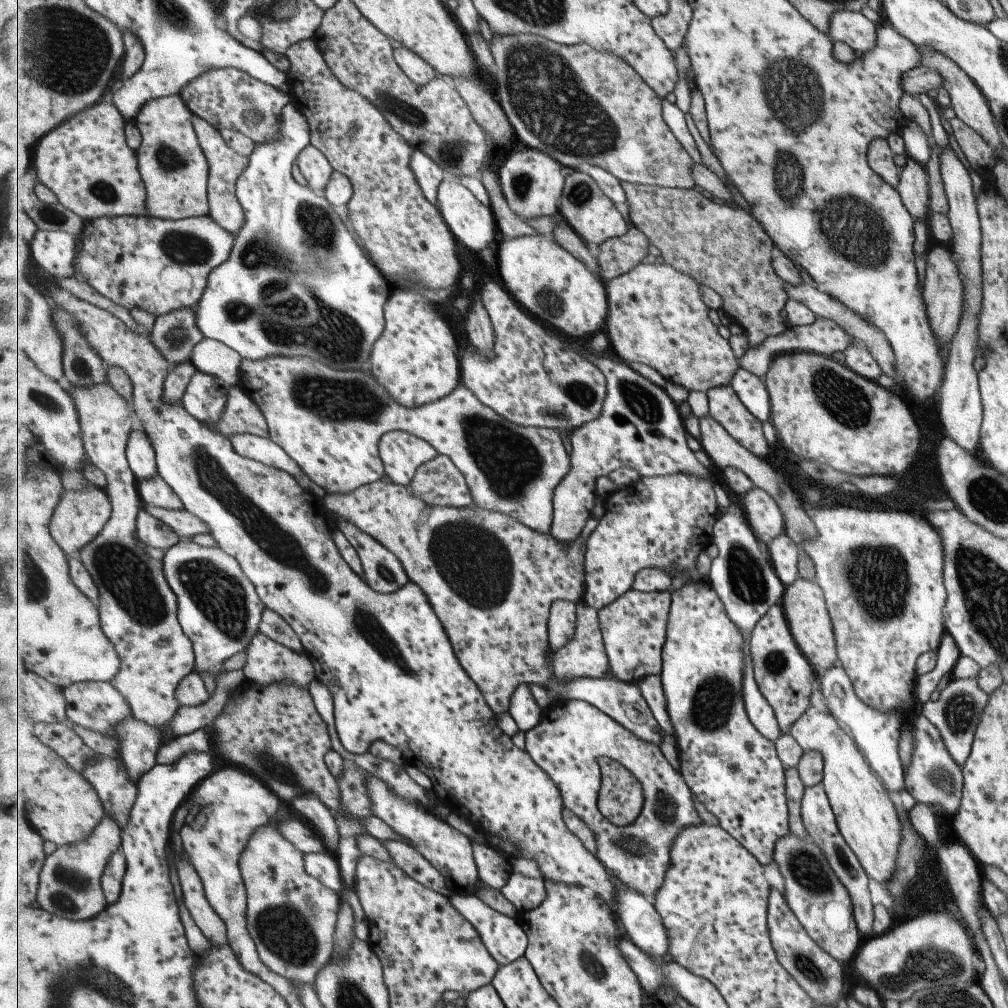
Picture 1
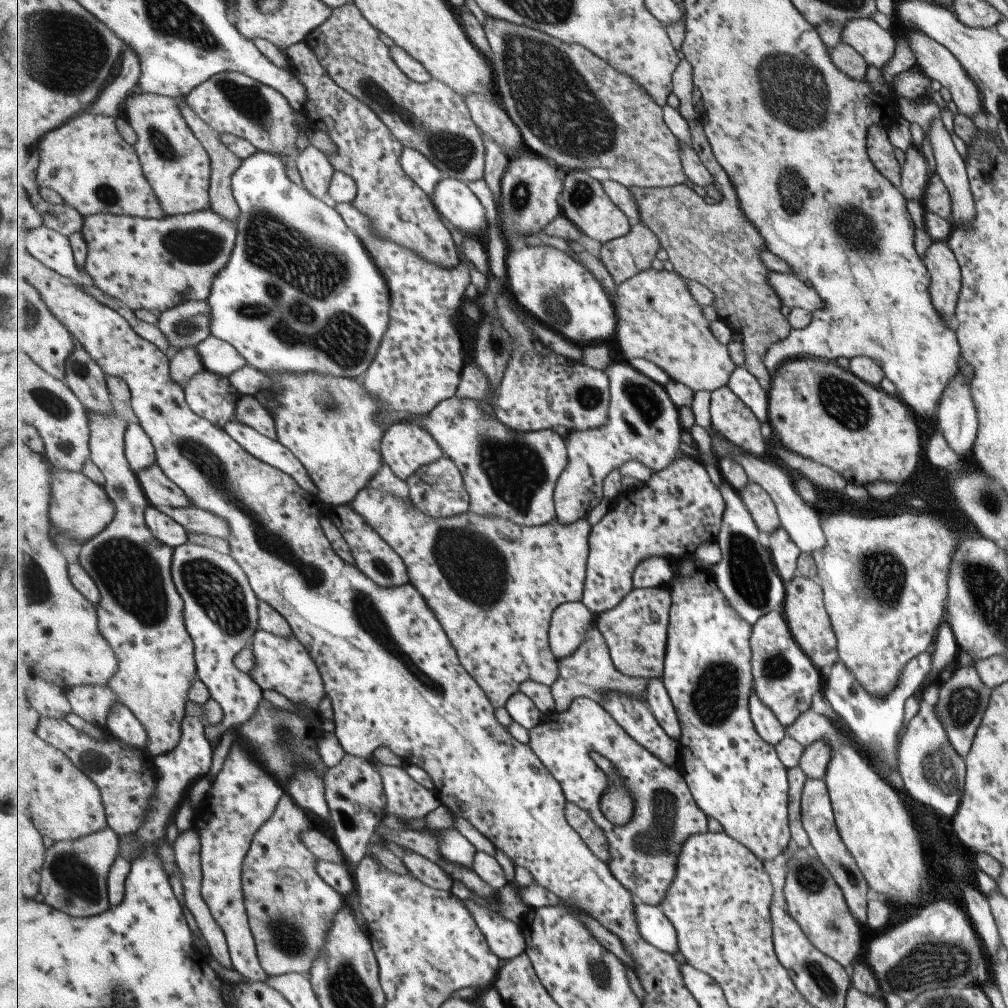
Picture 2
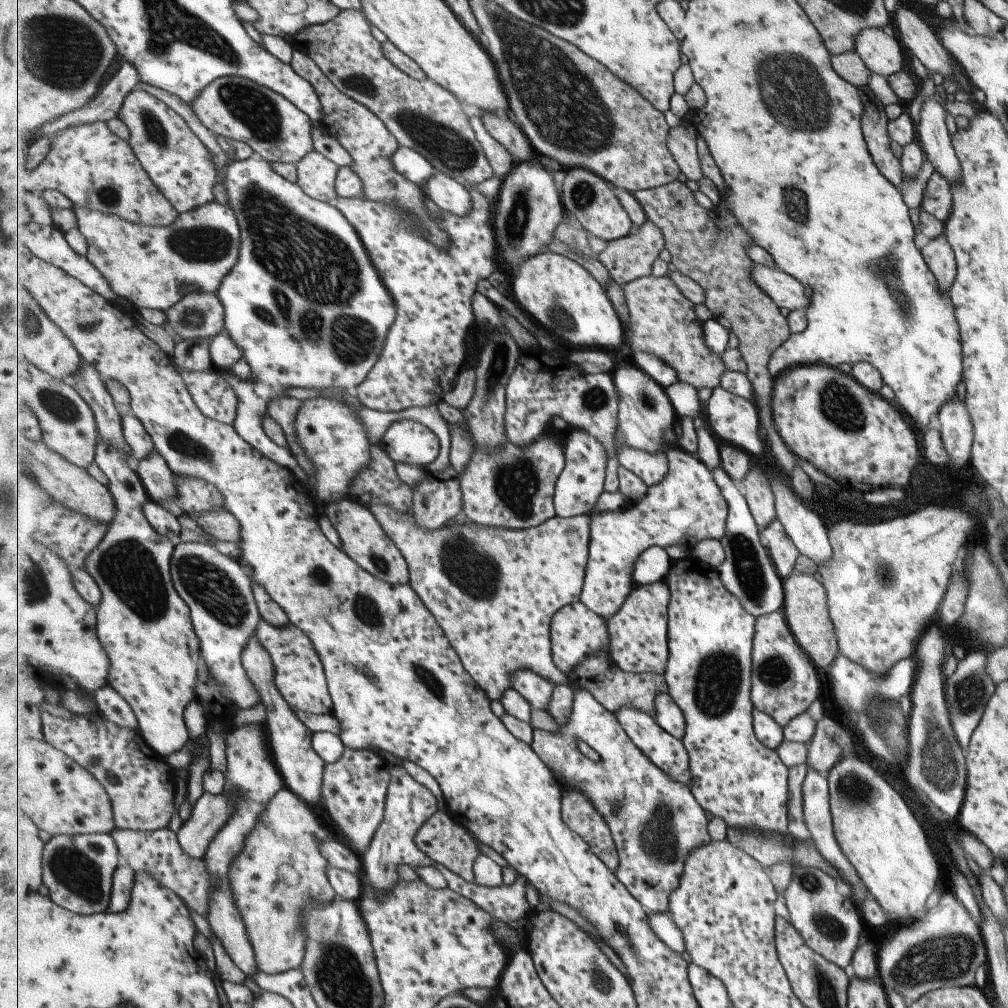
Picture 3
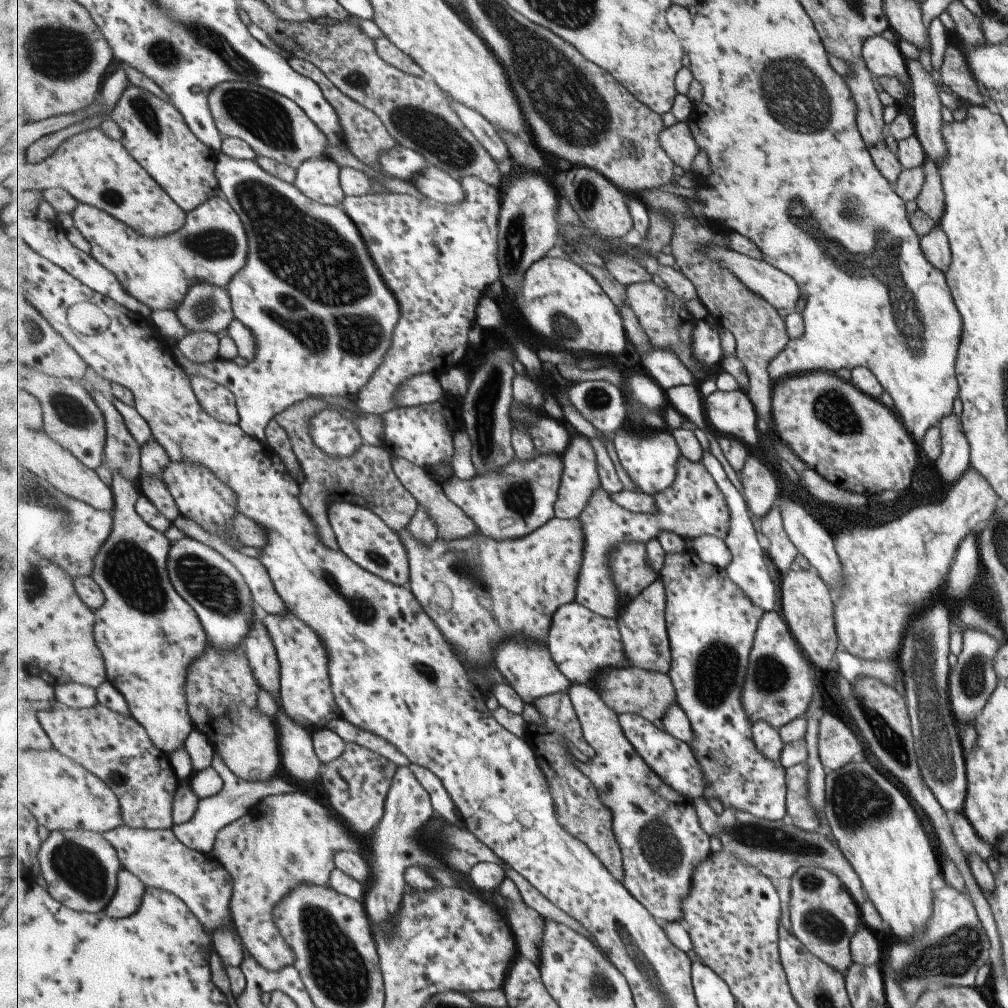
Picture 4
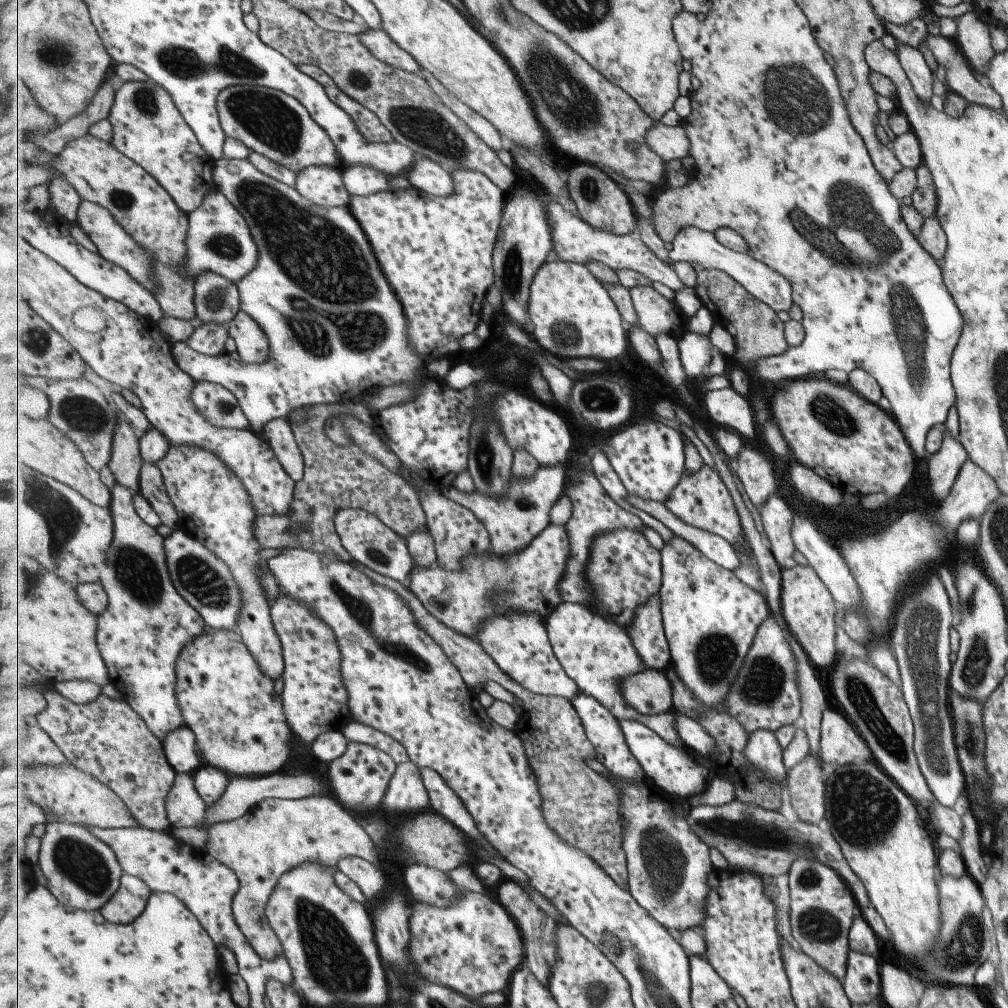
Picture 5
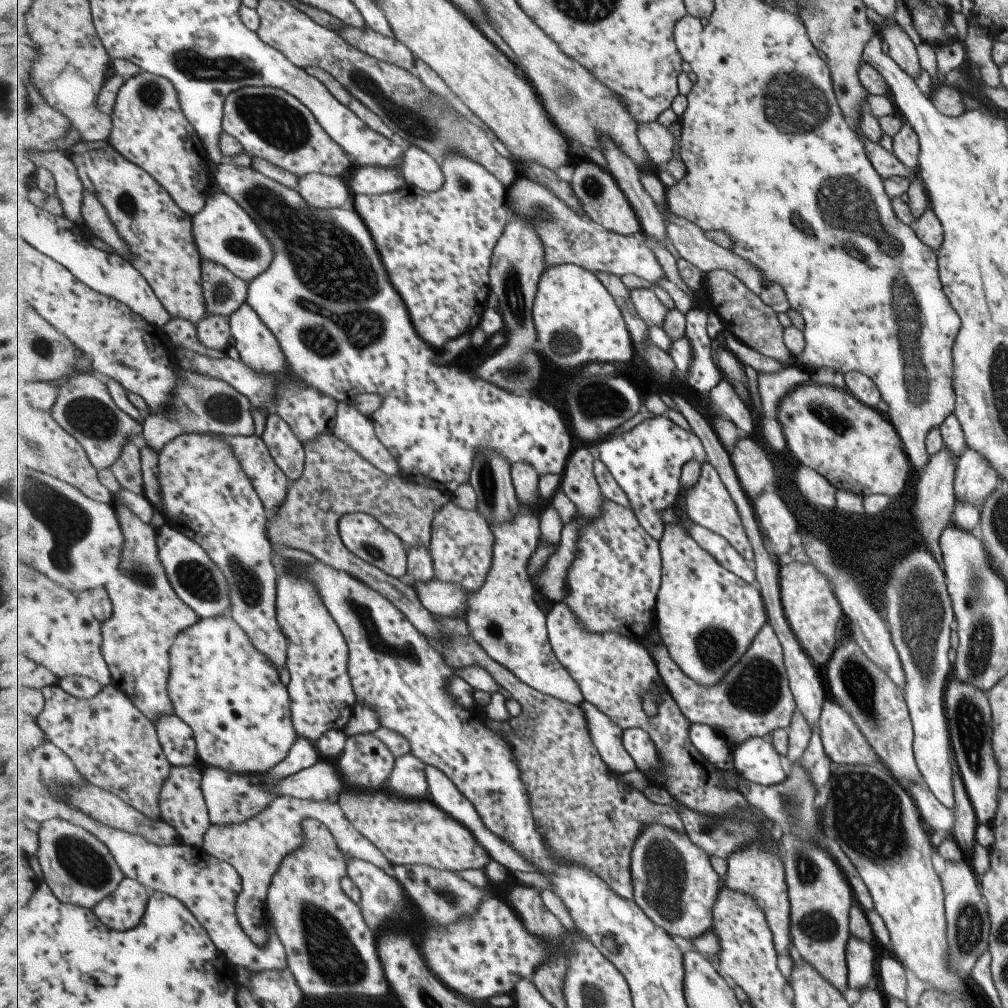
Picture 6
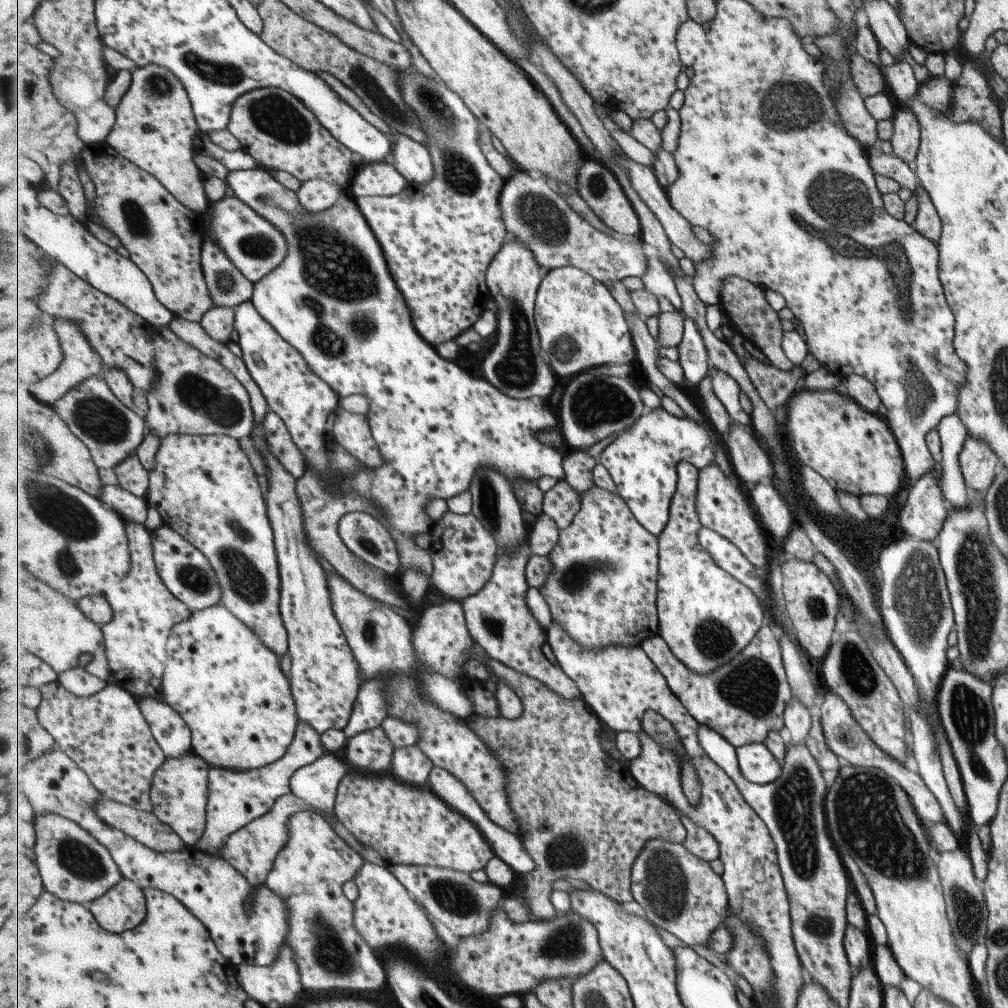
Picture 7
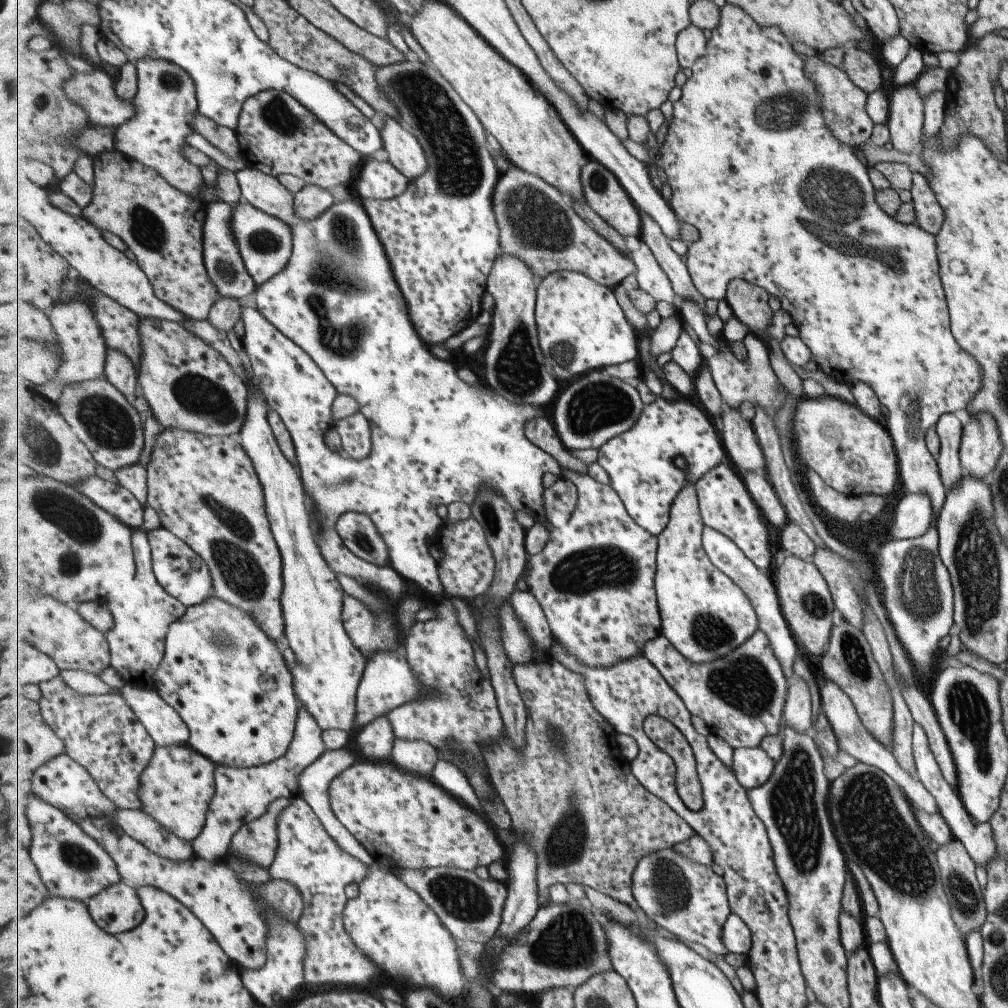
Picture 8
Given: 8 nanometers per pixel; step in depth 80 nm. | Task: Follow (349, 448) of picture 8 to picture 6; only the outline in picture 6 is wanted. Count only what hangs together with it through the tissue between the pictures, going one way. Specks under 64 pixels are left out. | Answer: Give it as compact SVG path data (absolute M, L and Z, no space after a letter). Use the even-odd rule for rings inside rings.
M340 402L333 434L344 440L375 468L390 476L401 476L399 463L381 442L373 425L369 416L361 414L349 403Z

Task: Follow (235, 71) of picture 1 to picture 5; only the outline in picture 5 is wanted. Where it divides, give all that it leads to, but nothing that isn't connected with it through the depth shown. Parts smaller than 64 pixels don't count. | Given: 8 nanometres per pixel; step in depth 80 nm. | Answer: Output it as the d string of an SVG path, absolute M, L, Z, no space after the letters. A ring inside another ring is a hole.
M235 85L226 88L218 98L218 109L220 120L222 121L223 130L226 132L227 137L233 137L236 139L241 139L251 150L282 164L285 168L291 169L293 172L299 174L301 171L305 171L309 167L335 167L343 169L345 164L338 153L338 148L334 143L334 140L329 136L329 133L324 129L318 121L311 116L311 113L305 108L305 105L297 100L294 96L287 94L286 92L272 89L271 87L262 87L257 85Z

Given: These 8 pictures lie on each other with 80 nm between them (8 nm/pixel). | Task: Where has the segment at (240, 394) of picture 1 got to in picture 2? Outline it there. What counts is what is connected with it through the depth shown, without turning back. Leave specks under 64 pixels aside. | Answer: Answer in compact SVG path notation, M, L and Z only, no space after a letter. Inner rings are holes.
M255 395L241 396L235 408L235 416L232 420L241 420L247 426L255 428L257 432L271 438L272 441L277 439L277 428L275 428L275 420L271 413L267 411Z

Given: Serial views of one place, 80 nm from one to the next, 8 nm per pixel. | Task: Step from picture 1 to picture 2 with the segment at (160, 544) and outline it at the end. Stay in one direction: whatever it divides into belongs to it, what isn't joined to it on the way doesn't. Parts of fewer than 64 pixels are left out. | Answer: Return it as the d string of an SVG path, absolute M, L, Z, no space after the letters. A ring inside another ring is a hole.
M149 506L145 512L145 524L153 532L153 536L174 549L187 544L187 531L171 516L159 512L158 507Z

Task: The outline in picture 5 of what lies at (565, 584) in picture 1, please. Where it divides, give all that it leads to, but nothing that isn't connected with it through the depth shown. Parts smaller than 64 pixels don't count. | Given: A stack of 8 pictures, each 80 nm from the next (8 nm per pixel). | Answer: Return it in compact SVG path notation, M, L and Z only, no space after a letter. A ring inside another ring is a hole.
M551 523L533 542L520 553L508 557L499 557L490 552L489 555L472 553L463 561L464 570L458 573L447 571L437 562L430 569L415 567L408 582L410 589L419 597L424 607L434 614L442 623L465 636L478 636L478 626L499 613L531 613L541 615L545 621L559 606L562 600L562 578L566 575L566 564L570 560L570 534L566 525Z

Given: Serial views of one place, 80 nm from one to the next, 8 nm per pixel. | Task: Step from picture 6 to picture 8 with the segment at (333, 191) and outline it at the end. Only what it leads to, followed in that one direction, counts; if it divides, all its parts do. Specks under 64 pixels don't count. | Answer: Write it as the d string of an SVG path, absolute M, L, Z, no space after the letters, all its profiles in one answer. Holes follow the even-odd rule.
M306 184L303 191L295 195L295 212L301 220L315 220L334 205L333 196L323 186Z

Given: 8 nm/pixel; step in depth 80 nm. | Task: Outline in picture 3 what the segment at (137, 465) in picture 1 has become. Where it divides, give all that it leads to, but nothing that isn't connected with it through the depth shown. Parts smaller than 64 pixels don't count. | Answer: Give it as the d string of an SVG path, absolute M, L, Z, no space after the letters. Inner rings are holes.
M125 413L122 415L122 425L125 436L133 449L131 460L134 461L134 464L146 459L156 450L153 437L137 415Z

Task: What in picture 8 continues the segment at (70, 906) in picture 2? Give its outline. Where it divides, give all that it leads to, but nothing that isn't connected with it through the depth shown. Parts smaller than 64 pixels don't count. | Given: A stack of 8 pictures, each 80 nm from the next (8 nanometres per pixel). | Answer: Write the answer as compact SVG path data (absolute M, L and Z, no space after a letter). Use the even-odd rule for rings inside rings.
M26 787L11 789L6 793L10 800L10 812L22 812L29 818L33 832L33 842L29 850L51 896L79 900L87 904L91 898L122 882L122 874L111 854L95 838L84 832L77 821L45 802L43 798L35 796Z

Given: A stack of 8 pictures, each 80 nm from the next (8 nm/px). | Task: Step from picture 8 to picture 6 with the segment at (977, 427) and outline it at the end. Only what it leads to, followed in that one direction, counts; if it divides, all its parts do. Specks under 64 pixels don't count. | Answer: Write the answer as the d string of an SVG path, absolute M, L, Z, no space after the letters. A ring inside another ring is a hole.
M966 446L954 464L954 502L961 499L977 508L981 500L983 502L995 488L997 481L996 470L993 470L988 460Z

